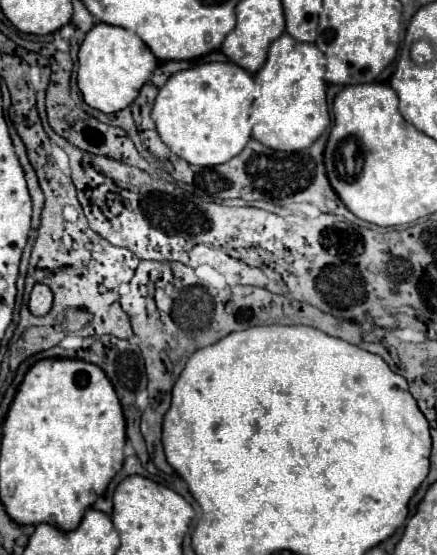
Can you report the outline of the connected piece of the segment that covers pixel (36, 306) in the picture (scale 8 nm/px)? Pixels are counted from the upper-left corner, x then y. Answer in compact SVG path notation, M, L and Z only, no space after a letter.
M35 284L31 298L29 298L29 310L35 316L45 316L51 310L53 304L53 292L45 284Z

